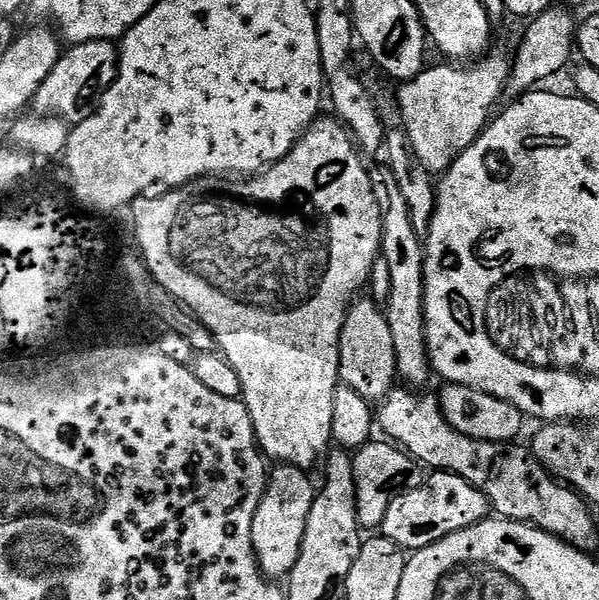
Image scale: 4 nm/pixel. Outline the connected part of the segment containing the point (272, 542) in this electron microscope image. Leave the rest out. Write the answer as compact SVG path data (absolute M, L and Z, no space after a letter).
M277 465L269 473L268 486L264 490L262 500L258 504L258 512L254 512L254 528L252 543L260 571L269 580L284 580L291 574L294 564L298 564L298 552L302 552L302 536L306 536L306 520L310 520L310 508L314 508L318 490L307 478L305 471L298 466Z

